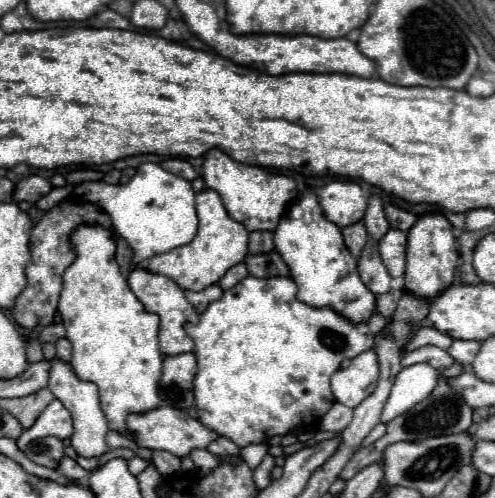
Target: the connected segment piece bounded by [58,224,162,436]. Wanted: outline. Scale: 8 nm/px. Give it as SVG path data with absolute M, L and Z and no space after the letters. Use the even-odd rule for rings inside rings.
M82 224L72 234L76 260L66 268L58 312L72 344L72 370L80 380L94 382L100 392L102 410L110 430L130 436L126 416L130 412L154 410L160 404L158 382L162 376L162 354L158 350L156 314L144 310L128 288L126 276L116 264L112 232L102 226Z

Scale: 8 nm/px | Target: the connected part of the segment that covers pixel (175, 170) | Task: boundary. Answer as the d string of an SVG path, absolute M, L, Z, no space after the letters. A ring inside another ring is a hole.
M166 158L164 162L162 162L162 166L168 170L168 172L172 172L172 174L176 174L176 176L180 176L180 178L186 178L186 180L194 180L198 174L194 172L194 168L190 166L190 162L186 162L184 158Z

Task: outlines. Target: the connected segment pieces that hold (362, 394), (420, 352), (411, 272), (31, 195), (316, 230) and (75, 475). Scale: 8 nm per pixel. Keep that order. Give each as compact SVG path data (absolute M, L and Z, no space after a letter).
M368 350L352 358L348 368L338 370L332 376L332 392L340 404L356 408L366 396L374 392L376 382L378 382L378 356L374 350Z
M422 346L418 350L404 352L402 366L412 366L412 364L418 364L418 362L426 362L426 364L430 364L434 368L446 368L446 366L454 364L452 356L446 350L436 348L436 346Z
M428 212L418 218L418 222L408 230L408 248L406 248L406 290L416 296L434 300L444 288L454 282L454 268L458 266L458 248L452 234L452 224L444 214Z
M28 176L24 180L20 180L16 184L16 190L14 190L14 200L16 202L22 202L22 200L28 200L28 202L36 202L40 196L48 194L52 190L52 184L42 178L42 176Z
M306 190L300 198L296 198L280 218L280 224L274 230L274 246L288 264L290 276L298 284L298 298L304 304L314 308L330 306L352 322L370 320L376 310L376 296L368 292L360 280L356 260L346 248L340 228L324 216L314 190Z
M64 458L64 460L60 460L58 470L60 470L66 478L70 478L70 480L84 480L84 478L90 476L90 474L88 474L86 470L82 470L72 458Z

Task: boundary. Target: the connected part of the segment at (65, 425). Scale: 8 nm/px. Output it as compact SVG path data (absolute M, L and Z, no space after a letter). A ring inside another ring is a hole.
M52 400L46 406L46 410L38 416L38 420L30 428L26 428L16 442L18 442L18 448L24 450L30 440L44 438L44 436L56 436L56 438L64 440L64 438L70 438L72 432L74 432L74 428L72 428L70 412L64 408L64 404L60 400Z

